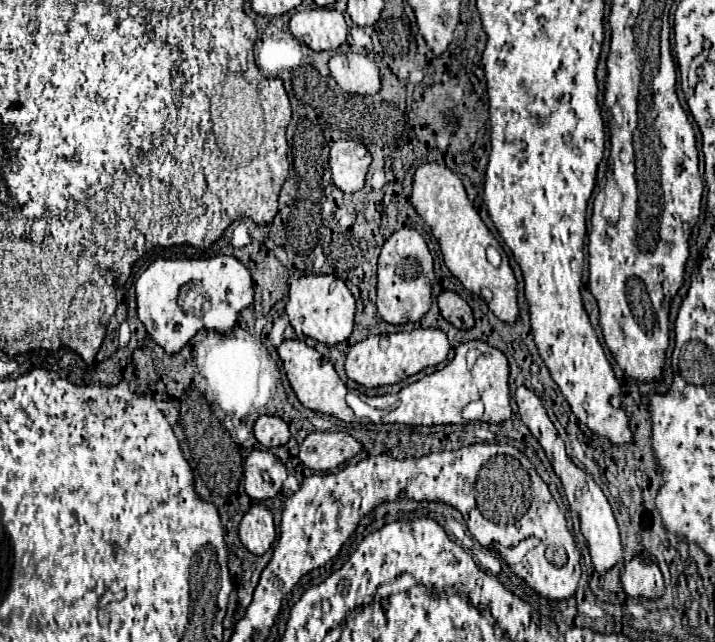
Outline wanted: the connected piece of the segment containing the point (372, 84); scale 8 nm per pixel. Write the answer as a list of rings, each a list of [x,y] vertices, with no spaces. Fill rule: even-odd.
[[[348,52],[330,58],[330,76],[336,84],[352,94],[376,94],[380,90],[380,68],[366,54]]]

